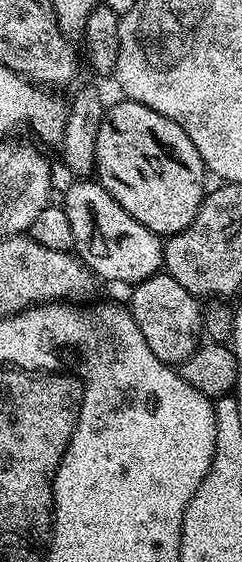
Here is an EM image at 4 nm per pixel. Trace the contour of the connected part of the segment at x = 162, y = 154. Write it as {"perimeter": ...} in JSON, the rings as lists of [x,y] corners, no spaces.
{"perimeter":[[[120,102],[110,106],[101,121],[95,145],[96,178],[139,225],[147,225],[162,237],[179,235],[195,221],[205,200],[205,162],[175,121],[142,103]]]}

